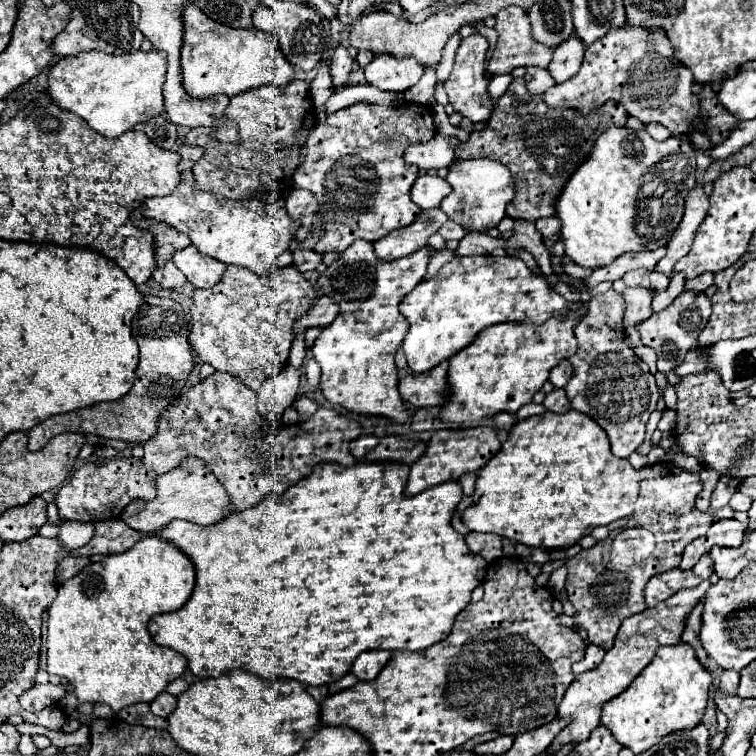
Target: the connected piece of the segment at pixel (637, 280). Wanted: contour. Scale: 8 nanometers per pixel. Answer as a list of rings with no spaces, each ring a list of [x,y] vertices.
[[[647,269],[629,271],[629,273],[625,273],[623,281],[625,281],[627,285],[641,285],[641,287],[647,287],[647,289],[651,289],[651,283],[649,283],[649,271],[647,271]]]

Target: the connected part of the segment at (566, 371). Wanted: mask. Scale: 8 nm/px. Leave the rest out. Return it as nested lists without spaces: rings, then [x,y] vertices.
[[[565,359],[565,361],[559,361],[551,371],[549,371],[549,381],[555,385],[555,387],[563,387],[567,383],[567,379],[571,377],[573,369],[571,369],[571,363]]]

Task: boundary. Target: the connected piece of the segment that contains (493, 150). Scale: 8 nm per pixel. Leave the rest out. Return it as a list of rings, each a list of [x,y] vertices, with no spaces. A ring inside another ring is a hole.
[[[517,77],[509,89],[499,97],[491,121],[483,131],[473,131],[465,143],[459,143],[455,151],[461,159],[493,159],[511,169],[515,179],[515,197],[507,205],[507,215],[511,219],[537,221],[541,217],[553,215],[553,201],[557,193],[577,169],[577,165],[587,157],[593,141],[611,123],[625,125],[627,113],[621,103],[607,101],[589,115],[581,115],[565,107],[549,107],[543,97],[533,97],[525,89],[525,79]]]

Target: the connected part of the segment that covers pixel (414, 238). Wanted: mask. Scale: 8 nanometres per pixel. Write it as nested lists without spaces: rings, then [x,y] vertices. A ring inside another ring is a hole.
[[[441,209],[421,211],[419,217],[411,225],[401,227],[401,229],[375,241],[377,257],[385,259],[385,261],[393,261],[393,259],[407,257],[407,255],[415,253],[417,249],[427,245],[427,239],[433,233],[437,233],[447,219],[449,217]]]

